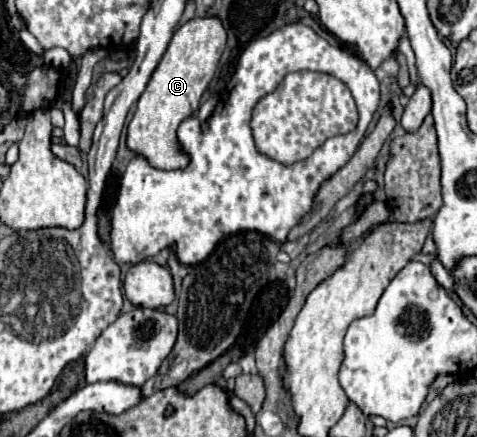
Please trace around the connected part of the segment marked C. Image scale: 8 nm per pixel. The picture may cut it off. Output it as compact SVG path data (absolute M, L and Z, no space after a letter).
M218 16L192 18L174 32L170 46L162 56L160 64L156 66L146 90L138 98L134 116L128 124L126 146L146 156L154 168L174 170L186 166L188 162L186 154L178 154L180 150L176 142L176 128L194 110L198 110L198 102L216 74L224 48L226 48L226 30Z

